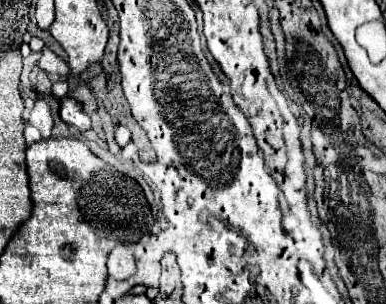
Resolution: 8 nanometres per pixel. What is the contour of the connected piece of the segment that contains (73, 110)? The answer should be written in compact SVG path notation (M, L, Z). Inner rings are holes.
M65 96L61 100L61 108L59 108L59 116L65 124L75 126L79 130L89 130L91 128L91 120L83 110L83 104L71 96Z

